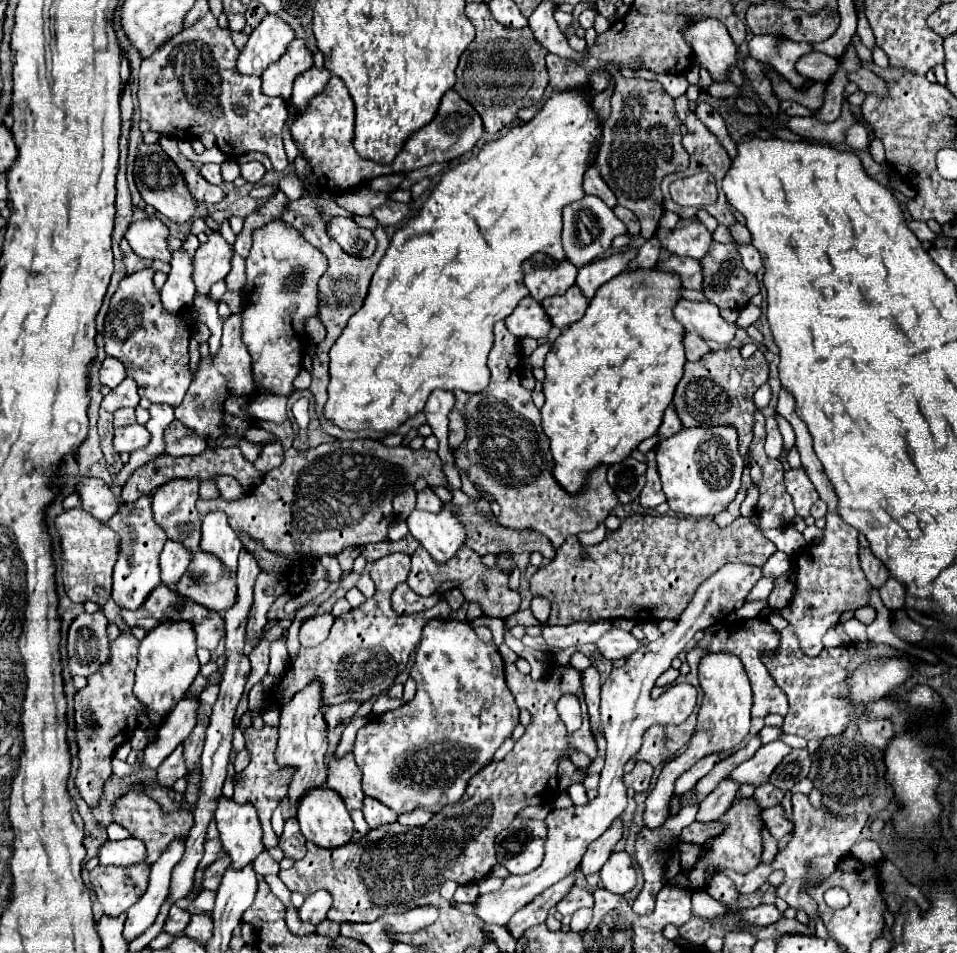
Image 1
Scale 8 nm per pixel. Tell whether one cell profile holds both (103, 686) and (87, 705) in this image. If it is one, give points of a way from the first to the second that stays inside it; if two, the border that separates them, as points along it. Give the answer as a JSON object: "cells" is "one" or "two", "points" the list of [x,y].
{"cells":"one","points":[[85,702]]}

